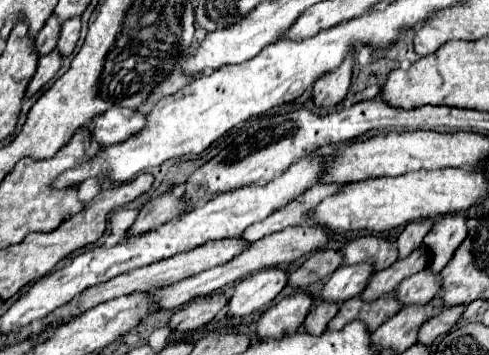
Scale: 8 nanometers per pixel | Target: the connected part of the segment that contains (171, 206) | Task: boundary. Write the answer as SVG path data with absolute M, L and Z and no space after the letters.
M162 194L154 200L150 200L142 208L138 218L134 220L134 224L126 232L126 238L134 238L134 236L140 236L148 230L154 230L174 216L178 216L178 198L172 194Z

